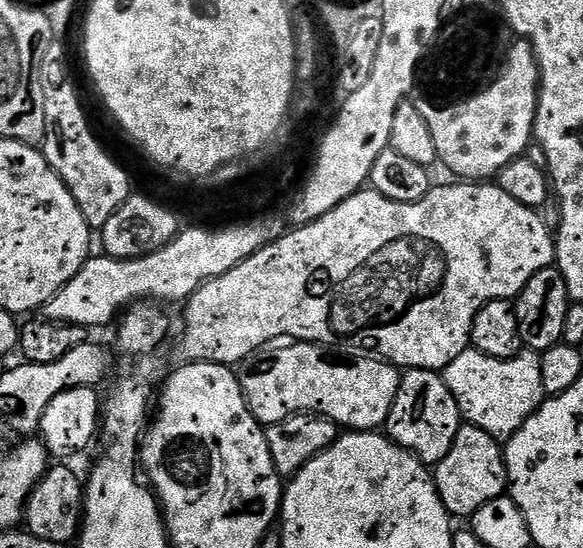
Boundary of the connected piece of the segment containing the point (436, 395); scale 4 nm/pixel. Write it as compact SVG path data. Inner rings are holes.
M410 368L401 375L398 394L394 398L394 406L390 406L386 425L387 435L399 448L405 448L425 466L435 466L450 454L450 446L454 446L461 423L458 402L454 402L454 394L450 394L439 371Z

